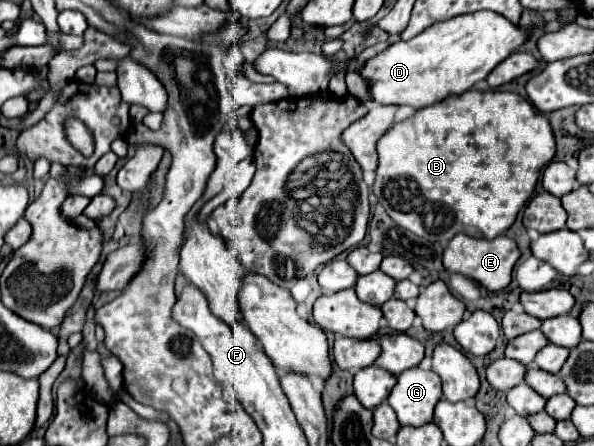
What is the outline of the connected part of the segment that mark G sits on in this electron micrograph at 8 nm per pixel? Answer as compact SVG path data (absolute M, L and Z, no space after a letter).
M410 367L396 377L396 385L390 391L388 403L396 411L402 425L420 427L432 421L434 405L442 397L440 377L434 371L422 371L420 367Z

